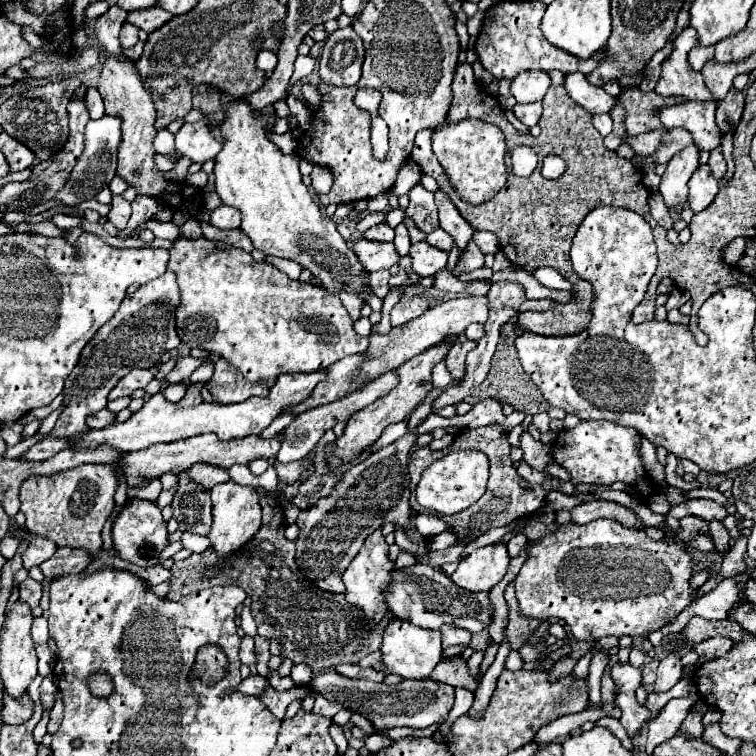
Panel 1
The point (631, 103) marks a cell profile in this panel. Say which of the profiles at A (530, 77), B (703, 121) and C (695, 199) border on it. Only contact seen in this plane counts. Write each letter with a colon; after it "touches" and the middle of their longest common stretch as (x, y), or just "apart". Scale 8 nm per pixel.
A: apart
B: touches (664, 107)
C: apart

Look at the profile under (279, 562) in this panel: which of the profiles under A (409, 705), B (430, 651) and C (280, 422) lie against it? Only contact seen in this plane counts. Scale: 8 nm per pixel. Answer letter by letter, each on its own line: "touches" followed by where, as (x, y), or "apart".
A: touches (324, 670)
B: touches (383, 631)
C: apart

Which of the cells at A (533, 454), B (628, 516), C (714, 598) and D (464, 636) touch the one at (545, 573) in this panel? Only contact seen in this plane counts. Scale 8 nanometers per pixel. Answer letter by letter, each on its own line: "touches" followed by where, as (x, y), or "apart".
A: apart
B: touches (609, 519)
C: touches (681, 611)
D: apart

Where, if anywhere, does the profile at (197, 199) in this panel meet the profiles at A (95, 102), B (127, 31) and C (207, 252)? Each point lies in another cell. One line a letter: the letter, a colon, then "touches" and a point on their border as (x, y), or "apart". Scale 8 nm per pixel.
A: touches (103, 100)
B: touches (118, 35)
C: apart

